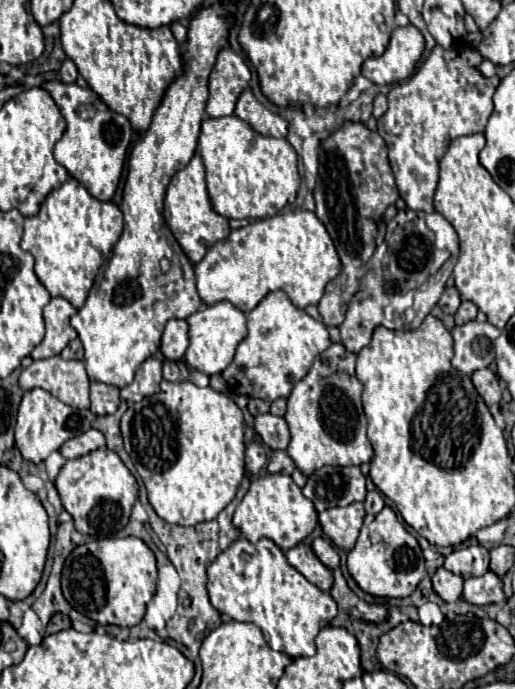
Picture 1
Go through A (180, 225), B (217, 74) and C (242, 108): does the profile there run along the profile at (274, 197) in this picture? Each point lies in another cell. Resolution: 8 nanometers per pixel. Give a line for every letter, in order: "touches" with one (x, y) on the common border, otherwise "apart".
A: touches (207, 189)
B: touches (219, 116)
C: touches (256, 130)

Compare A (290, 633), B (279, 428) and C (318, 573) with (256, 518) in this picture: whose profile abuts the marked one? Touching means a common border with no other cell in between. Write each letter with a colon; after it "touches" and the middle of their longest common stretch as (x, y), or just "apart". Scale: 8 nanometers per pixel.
A: touches (264, 537)
B: apart
C: touches (293, 546)

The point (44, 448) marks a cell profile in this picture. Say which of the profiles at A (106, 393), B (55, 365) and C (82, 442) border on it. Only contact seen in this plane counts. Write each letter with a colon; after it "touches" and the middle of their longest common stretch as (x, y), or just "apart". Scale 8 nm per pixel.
A: touches (92, 411)
B: touches (57, 397)
C: touches (74, 436)

